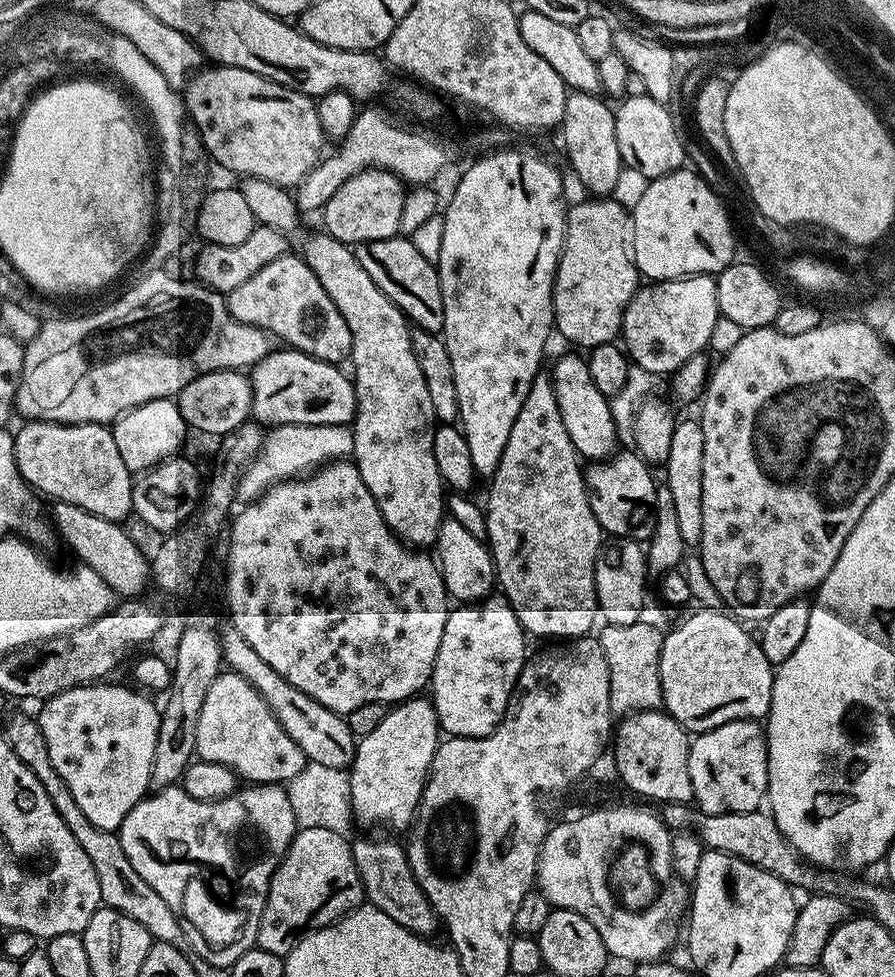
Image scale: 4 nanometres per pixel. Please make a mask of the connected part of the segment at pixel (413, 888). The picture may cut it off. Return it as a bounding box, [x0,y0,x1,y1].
[351,840,441,937]

